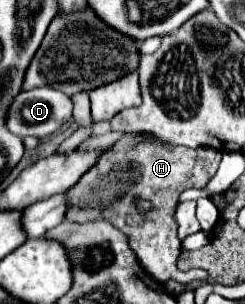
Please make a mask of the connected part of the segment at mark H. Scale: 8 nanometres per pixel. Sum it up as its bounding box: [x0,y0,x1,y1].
[67,133,221,285]

